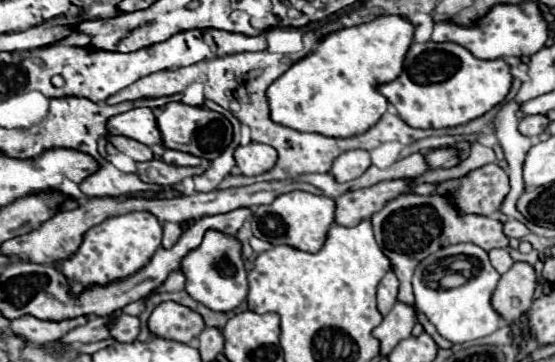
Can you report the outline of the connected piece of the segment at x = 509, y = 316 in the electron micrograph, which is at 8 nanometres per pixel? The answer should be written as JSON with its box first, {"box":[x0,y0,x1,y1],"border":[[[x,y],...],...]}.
{"box":[493,263,535,321],"border":[[[515,263],[499,279],[499,285],[493,295],[495,311],[499,311],[507,321],[519,319],[531,305],[535,285],[535,269],[529,263]]]}

